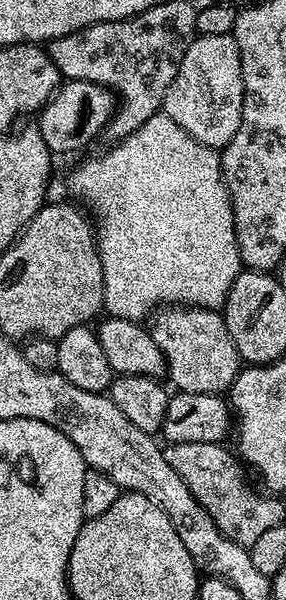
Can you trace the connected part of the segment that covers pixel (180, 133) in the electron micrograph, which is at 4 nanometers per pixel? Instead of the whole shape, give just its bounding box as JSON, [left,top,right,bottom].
[70,112,241,322]

